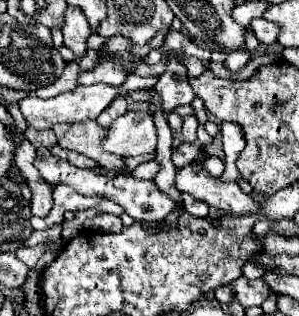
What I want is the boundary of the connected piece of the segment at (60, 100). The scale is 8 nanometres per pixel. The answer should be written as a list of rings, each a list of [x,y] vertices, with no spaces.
[[[96,83],[96,85],[90,85],[90,87],[76,87],[70,93],[60,93],[60,95],[50,97],[50,99],[40,99],[36,95],[24,97],[20,101],[20,109],[22,109],[22,113],[24,113],[24,117],[26,117],[26,121],[30,125],[34,125],[38,129],[48,129],[48,127],[54,127],[58,123],[78,123],[78,121],[86,121],[86,119],[96,119],[118,97],[130,97],[130,99],[134,99],[138,103],[148,103],[152,93],[148,89],[126,91],[126,89],[120,89],[120,87]]]

